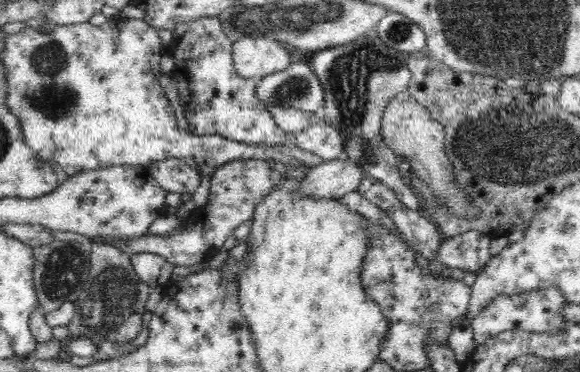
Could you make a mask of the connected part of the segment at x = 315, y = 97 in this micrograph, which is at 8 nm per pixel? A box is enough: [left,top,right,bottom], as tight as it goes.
[255,61,325,114]

